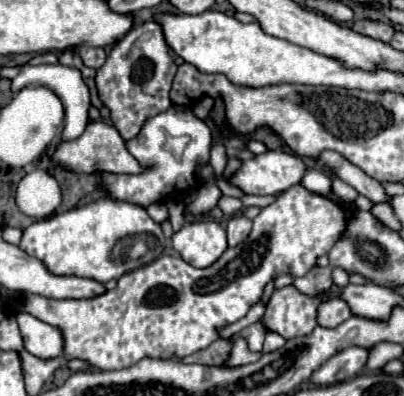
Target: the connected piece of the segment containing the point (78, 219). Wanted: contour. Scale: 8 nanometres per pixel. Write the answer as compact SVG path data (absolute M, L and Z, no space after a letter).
M103 197L97 201L91 201L87 205L69 209L65 213L55 213L49 219L35 221L23 231L23 239L19 247L27 251L29 255L41 259L47 269L55 275L79 275L89 277L99 283L107 283L111 279L119 279L123 273L133 271L141 265L145 265L147 257L141 257L137 261L123 261L113 263L111 261L111 249L115 243L127 235L133 233L151 233L157 237L157 245L163 249L167 239L163 235L163 229L159 223L155 223L147 211L135 203L117 201L111 197Z

